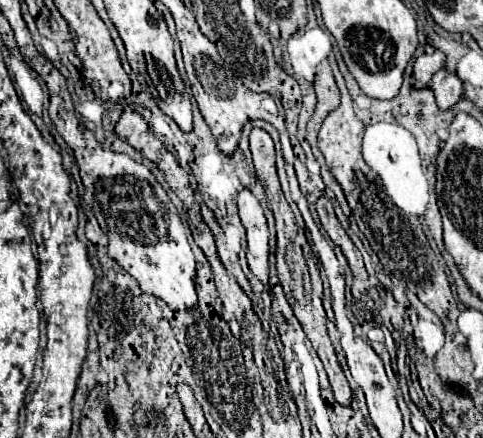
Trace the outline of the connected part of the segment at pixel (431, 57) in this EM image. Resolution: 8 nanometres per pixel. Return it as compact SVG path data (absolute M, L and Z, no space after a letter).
M433 50L433 52L427 52L423 56L419 56L415 60L415 68L413 68L413 76L415 76L415 88L425 88L431 80L431 76L445 68L445 60L447 56L439 50Z

